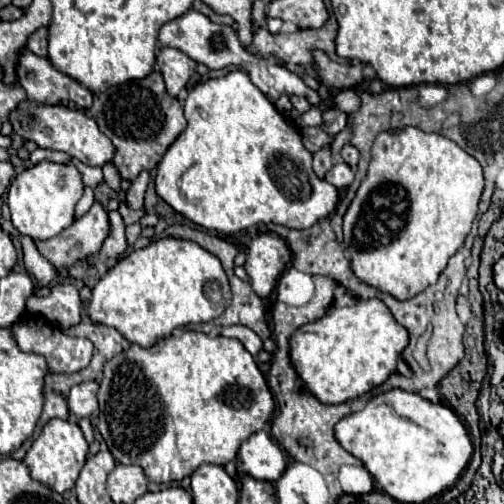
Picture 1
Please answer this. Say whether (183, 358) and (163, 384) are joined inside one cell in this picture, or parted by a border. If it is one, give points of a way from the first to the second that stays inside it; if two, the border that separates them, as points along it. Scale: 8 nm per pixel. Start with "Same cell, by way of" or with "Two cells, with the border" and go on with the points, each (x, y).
Same cell, by way of (179, 376)

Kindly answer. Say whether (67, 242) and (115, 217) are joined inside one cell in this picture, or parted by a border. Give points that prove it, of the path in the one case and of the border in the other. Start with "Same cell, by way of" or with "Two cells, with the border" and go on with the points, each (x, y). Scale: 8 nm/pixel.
Two cells, with the border (89, 257), (90, 255), (97, 255), (109, 237), (111, 227), (108, 212)

